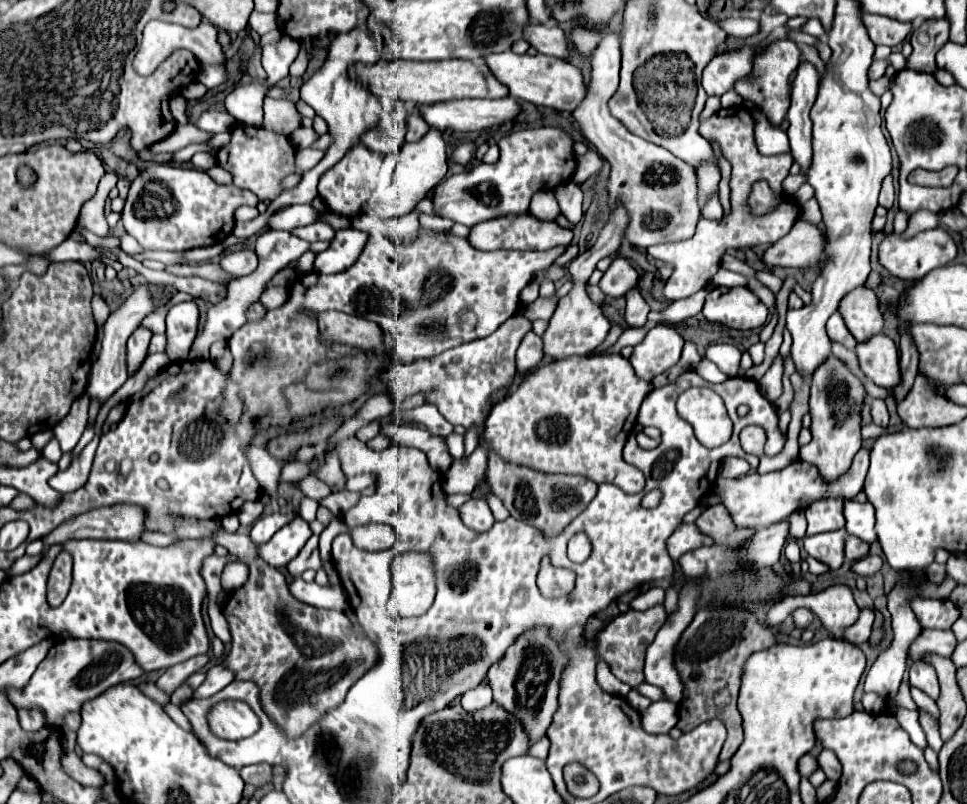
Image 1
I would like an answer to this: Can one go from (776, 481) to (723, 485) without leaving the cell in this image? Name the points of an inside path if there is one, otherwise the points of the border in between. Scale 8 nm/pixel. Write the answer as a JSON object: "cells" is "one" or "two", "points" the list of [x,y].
{"cells":"one","points":[[771,482]]}

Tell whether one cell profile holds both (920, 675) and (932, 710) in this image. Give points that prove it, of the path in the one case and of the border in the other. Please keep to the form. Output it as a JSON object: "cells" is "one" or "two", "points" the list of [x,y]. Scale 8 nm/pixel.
{"cells":"two","points":[[911,687],[915,687],[919,690],[922,690],[923,692],[925,692],[925,694],[927,694],[927,696],[930,696],[937,703]]}

